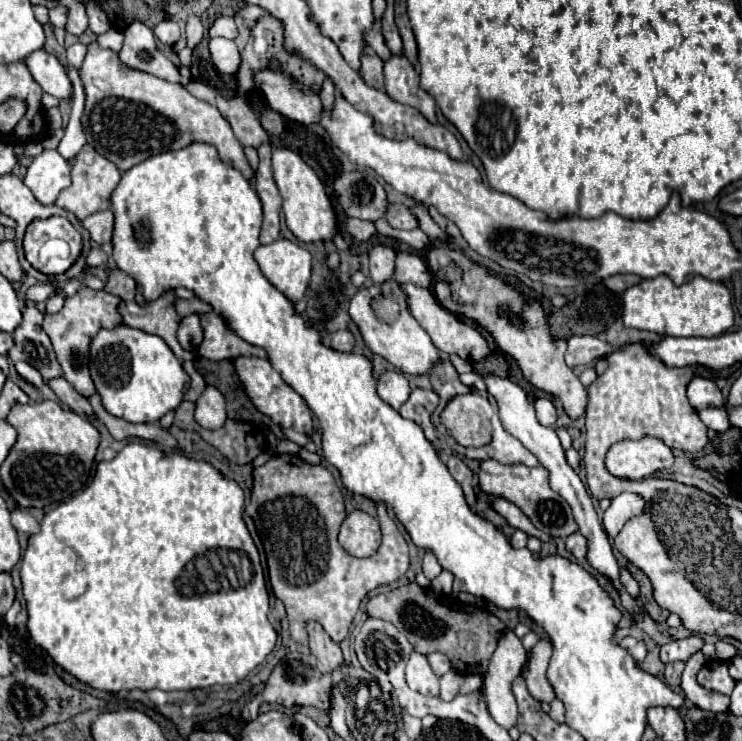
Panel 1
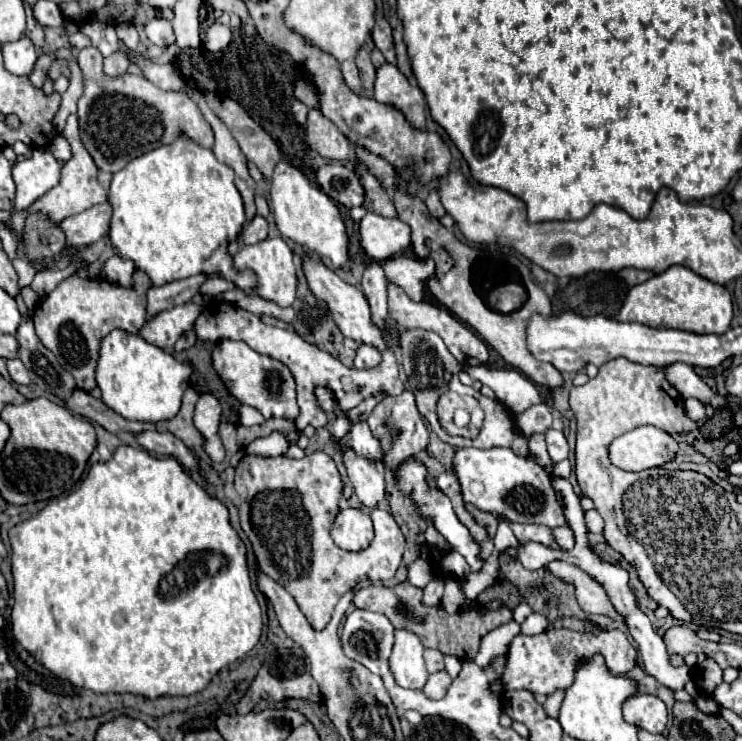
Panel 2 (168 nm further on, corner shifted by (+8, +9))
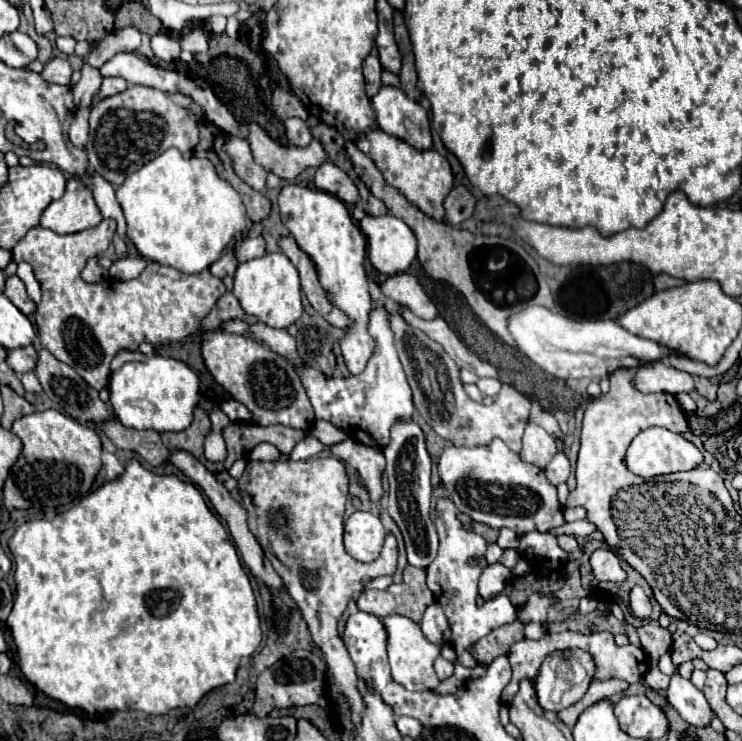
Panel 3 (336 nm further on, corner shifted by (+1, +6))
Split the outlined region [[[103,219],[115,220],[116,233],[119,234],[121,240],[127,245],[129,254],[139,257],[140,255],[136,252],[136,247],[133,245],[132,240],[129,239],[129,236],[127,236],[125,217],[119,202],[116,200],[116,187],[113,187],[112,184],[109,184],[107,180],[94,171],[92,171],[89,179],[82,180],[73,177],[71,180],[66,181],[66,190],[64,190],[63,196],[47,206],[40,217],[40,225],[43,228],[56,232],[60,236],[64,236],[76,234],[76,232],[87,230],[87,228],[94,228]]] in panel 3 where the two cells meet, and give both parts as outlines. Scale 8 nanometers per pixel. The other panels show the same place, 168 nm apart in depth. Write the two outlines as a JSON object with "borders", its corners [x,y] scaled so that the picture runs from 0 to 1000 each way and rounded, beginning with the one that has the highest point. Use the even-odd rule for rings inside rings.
{"borders":[[[[124,231],[120,242],[113,242],[113,248],[121,254],[125,262],[125,269],[140,291],[140,296],[152,296],[156,300],[156,314],[160,316],[163,324],[171,331],[171,337],[175,344],[187,347],[189,344],[183,340],[183,333],[179,331],[178,324],[171,318],[170,298],[163,285],[160,273],[156,270],[156,252],[147,248],[144,243],[133,238],[133,235]]],[[[111,242],[89,244],[85,265],[69,273],[54,293],[54,304],[86,318],[127,308],[139,298],[121,254]]]]}

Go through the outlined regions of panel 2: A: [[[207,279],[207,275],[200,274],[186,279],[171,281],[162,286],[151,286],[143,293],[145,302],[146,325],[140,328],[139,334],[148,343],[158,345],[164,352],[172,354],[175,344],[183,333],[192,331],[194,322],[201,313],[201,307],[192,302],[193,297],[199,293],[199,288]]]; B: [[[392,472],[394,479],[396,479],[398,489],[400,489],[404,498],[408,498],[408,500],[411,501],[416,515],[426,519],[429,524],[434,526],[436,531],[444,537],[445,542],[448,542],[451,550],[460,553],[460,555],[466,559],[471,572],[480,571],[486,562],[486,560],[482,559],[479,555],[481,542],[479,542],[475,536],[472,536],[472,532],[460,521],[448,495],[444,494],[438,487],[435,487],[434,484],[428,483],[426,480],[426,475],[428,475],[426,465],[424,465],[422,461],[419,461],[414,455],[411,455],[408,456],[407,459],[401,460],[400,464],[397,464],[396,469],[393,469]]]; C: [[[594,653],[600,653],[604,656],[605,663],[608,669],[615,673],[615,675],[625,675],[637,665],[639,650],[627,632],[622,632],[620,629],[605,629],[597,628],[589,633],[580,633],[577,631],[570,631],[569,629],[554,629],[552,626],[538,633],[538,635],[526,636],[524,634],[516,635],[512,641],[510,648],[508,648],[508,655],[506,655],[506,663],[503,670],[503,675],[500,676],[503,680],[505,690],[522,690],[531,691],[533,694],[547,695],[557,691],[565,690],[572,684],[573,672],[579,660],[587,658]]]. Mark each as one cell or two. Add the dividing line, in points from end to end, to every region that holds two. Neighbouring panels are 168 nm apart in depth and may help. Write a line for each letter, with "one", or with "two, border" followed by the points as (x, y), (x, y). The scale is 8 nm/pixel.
A: two, border (191, 301), (173, 306), (168, 310), (162, 310), (146, 323)
B: one
C: one

